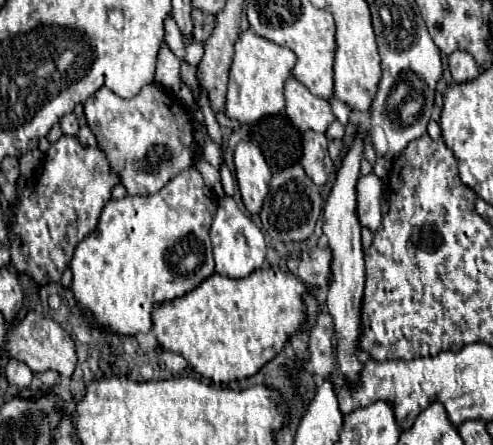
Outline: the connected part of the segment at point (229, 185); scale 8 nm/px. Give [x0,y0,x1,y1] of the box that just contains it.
[219,157,235,195]

